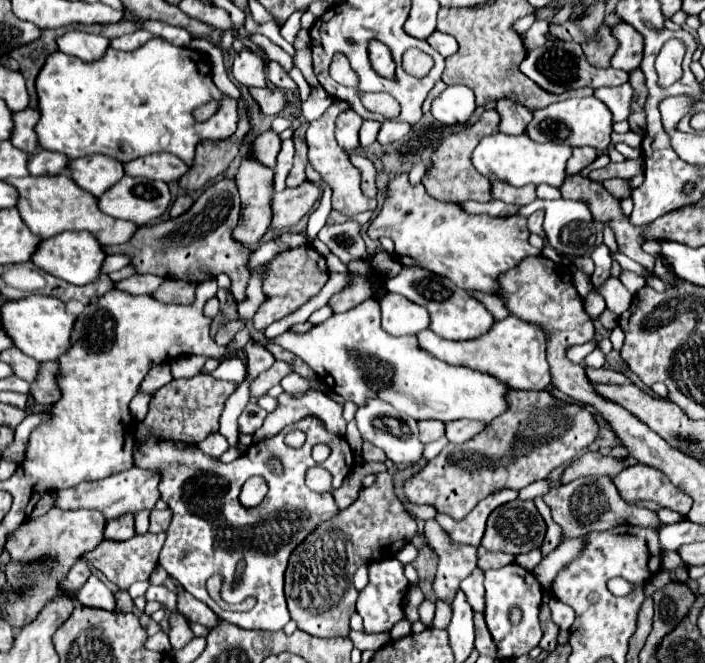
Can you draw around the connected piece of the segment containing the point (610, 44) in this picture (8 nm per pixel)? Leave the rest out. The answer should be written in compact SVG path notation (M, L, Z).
M609 26L597 28L596 39L582 45L588 61L596 66L609 66L609 58L617 50L617 40L611 36Z

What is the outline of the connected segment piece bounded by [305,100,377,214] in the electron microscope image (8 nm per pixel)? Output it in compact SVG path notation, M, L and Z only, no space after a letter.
M335 100L321 118L309 122L309 130L307 130L307 144L309 144L309 160L313 164L313 168L321 174L321 178L331 186L333 190L333 210L341 212L341 214L357 214L357 212L367 212L367 210L375 210L377 202L367 198L361 188L359 188L359 172L357 168L349 162L347 152L337 144L333 128L335 128L335 118L337 114L341 114L343 110L347 110L347 104L341 100Z

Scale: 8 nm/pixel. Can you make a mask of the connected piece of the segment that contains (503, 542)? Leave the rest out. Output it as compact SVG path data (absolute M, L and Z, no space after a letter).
M517 498L509 504L503 504L501 508L497 508L497 512L493 512L493 516L489 516L489 524L481 540L481 546L485 546L487 550L499 550L499 552L509 552L519 556L541 548L543 540L545 540L545 520L537 512L533 500Z

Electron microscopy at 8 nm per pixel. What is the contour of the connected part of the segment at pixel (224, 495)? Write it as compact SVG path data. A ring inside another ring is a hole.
M305 418L299 424L293 424L293 426L285 428L285 430L281 430L275 438L251 444L231 464L223 464L223 462L219 462L215 458L209 458L197 446L183 444L183 442L159 442L159 440L151 438L147 444L143 444L139 450L135 450L135 464L139 468L151 468L151 470L159 470L161 472L161 484L159 484L161 500L165 500L169 504L171 512L173 512L173 520L171 520L171 524L167 528L167 540L165 540L163 550L159 554L159 564L189 594L193 594L197 600L205 602L221 620L231 622L231 624L241 626L241 628L251 628L251 630L281 630L289 622L289 610L287 610L285 596L283 596L283 572L287 568L289 554L293 552L295 546L301 544L301 540L305 540L313 532L313 528L319 522L329 520L329 518L333 518L339 512L339 508L333 502L333 494L331 492L321 492L319 494L319 492L313 492L311 488L307 488L307 484L305 484L305 472L307 472L307 468L315 466L315 460L311 458L311 448L315 444L319 444L319 442L327 442L331 446L331 456L321 466L331 472L331 476L333 476L333 488L339 488L341 482L343 482L343 478L351 472L351 448L349 448L349 444L347 444L345 438L329 434L317 418ZM293 428L299 428L299 430L303 430L307 434L307 442L299 450L293 450L293 448L285 446L285 442L283 442L285 434L289 430L293 430ZM269 456L279 456L281 458L281 462L285 466L285 474L283 476L273 476L269 472L269 468L265 464L265 460ZM251 476L263 476L265 482L267 482L267 486L269 486L269 492L267 492L265 502L261 502L259 506L255 506L255 508L243 508L239 504L237 496L239 496L239 490L245 484L245 480L251 478ZM239 560L245 560L247 568L243 572L239 588L233 590L231 588L231 580L233 580L233 574L235 574L235 564ZM213 574L219 574L221 580L223 580L223 584L221 584L221 596L223 596L223 600L227 600L227 598L229 600L245 600L247 596L253 596L257 600L255 608L249 610L249 612L245 612L245 614L225 612L225 610L217 608L217 604L209 598L207 588L205 588L207 578L211 578Z

